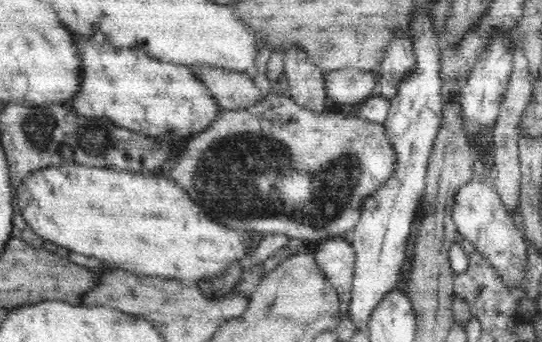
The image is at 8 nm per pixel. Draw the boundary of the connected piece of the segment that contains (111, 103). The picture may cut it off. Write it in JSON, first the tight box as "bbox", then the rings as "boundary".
{"bbox":[66,37,221,137],"boundary":[[[76,37],[81,66],[78,92],[66,102],[78,116],[107,118],[122,128],[150,137],[192,137],[208,128],[221,108],[188,65],[152,58],[144,52],[104,46]]]}

